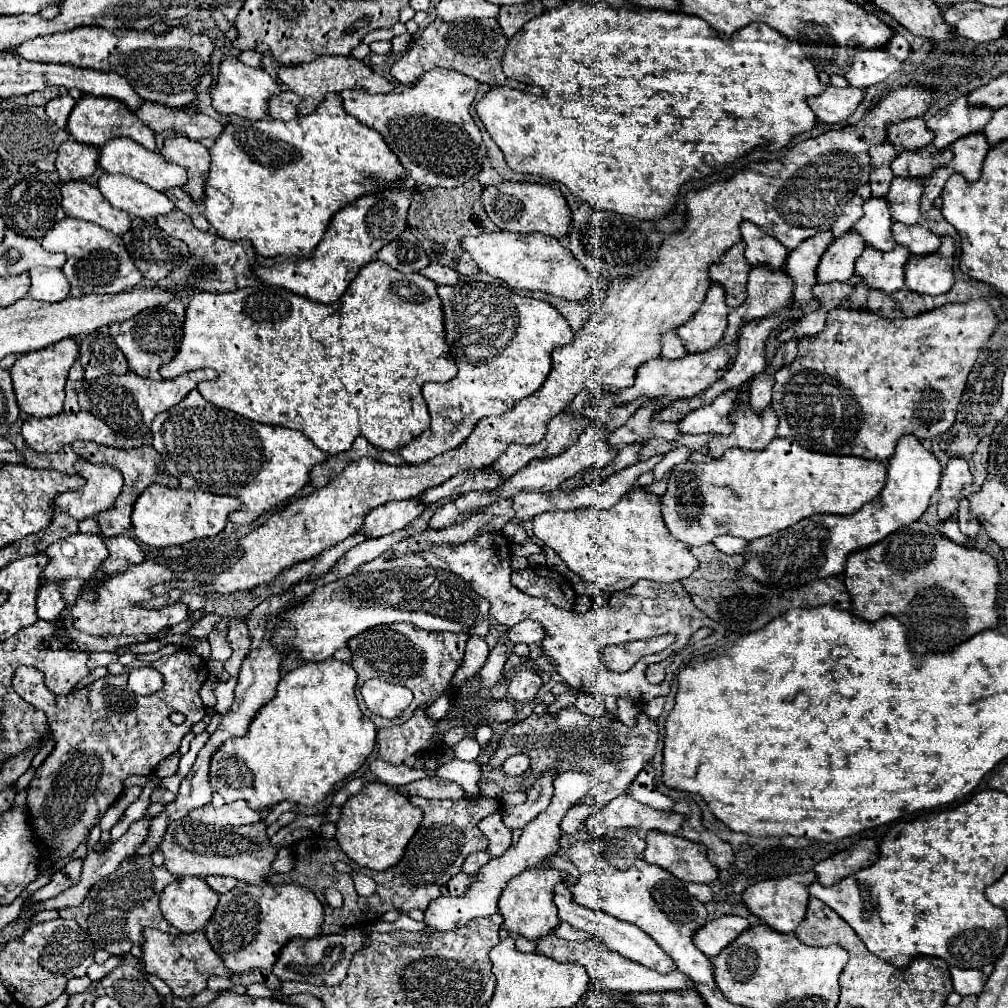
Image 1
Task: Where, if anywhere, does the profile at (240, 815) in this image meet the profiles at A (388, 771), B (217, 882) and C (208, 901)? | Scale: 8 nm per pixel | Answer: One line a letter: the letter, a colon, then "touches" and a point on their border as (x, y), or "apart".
A: apart
B: apart
C: apart

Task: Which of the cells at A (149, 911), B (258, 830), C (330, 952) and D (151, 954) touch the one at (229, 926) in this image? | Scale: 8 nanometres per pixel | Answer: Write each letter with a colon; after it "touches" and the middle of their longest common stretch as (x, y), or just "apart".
A: apart
B: touches (252, 885)
C: touches (288, 941)
D: touches (216, 953)

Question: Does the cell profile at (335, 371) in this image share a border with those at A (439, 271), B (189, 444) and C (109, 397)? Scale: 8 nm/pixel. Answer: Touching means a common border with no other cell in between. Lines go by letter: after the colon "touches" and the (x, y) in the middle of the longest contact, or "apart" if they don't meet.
A: touches (428, 278)
B: touches (261, 422)
C: touches (193, 370)

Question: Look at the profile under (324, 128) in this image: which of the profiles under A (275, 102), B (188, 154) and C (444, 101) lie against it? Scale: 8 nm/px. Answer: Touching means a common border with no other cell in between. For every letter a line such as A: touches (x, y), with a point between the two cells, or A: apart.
A: touches (282, 120)
B: touches (206, 177)
C: touches (375, 131)

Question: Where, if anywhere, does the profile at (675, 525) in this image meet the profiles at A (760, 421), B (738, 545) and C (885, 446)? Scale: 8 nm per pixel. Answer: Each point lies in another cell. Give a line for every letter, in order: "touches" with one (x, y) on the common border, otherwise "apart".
A: touches (755, 449)
B: touches (731, 535)
C: touches (828, 453)

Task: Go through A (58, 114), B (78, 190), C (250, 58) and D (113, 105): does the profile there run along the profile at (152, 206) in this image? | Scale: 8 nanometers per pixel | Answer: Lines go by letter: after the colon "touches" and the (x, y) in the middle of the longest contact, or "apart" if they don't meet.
A: apart
B: touches (110, 203)
C: apart
D: apart

